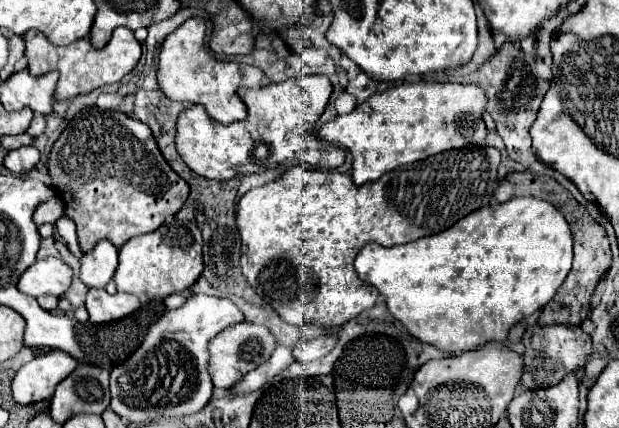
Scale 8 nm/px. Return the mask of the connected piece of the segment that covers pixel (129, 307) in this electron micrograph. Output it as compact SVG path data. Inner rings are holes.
M89 289L85 305L91 315L91 323L107 323L123 319L139 309L139 299L129 293L109 295L105 289Z

